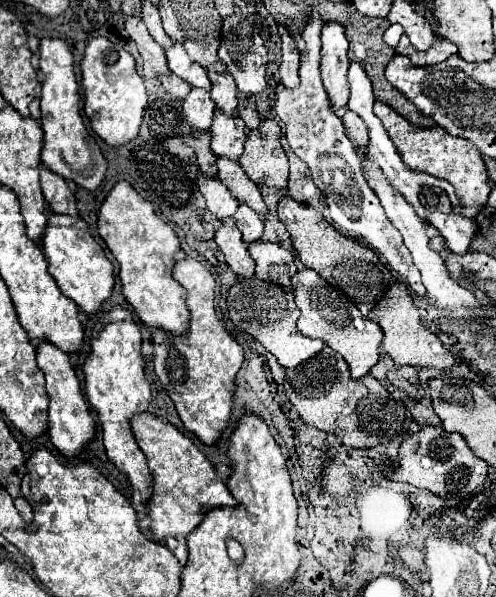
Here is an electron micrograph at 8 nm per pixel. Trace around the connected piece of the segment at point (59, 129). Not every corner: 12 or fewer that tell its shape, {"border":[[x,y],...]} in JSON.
{"border":[[40,40],[42,164],[96,190],[106,160],[80,116],[74,60]]}

